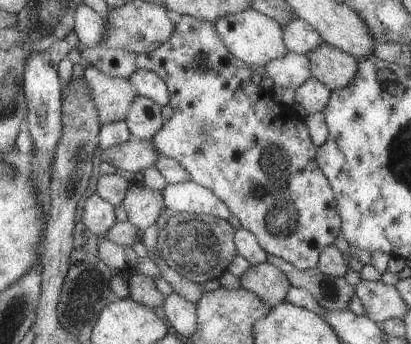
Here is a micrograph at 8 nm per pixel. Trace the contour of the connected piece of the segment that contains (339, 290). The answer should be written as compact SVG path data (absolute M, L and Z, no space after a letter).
M266 254L266 261L277 266L291 286L307 290L323 310L346 309L354 293L354 287L348 285L343 278L326 276L316 267L298 270L271 254Z

